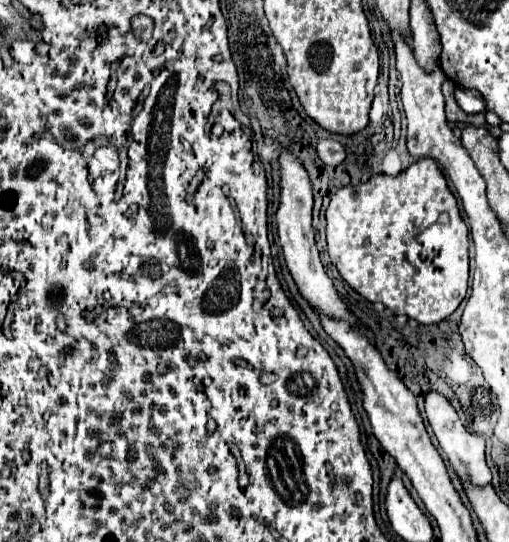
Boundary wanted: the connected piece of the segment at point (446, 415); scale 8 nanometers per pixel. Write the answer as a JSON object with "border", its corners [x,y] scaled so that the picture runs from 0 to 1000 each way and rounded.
{"border":[[[853,720],[833,731],[833,756],[837,756],[837,771],[841,771],[849,793],[853,793],[857,808],[861,808],[861,819],[876,834],[876,841],[880,841],[888,863],[896,867],[900,882],[908,886],[908,882],[919,878],[935,897],[959,893],[963,889],[963,863],[955,860],[955,849],[951,849],[951,808],[923,801],[908,786],[908,779],[900,771],[896,756],[888,753],[888,745],[868,727],[861,727]]]}

